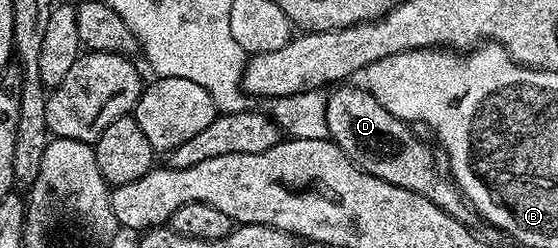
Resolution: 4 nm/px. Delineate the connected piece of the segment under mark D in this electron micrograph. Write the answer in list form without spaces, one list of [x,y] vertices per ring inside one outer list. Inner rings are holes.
[[[337,86],[326,100],[329,138],[338,149],[366,173],[428,198],[463,224],[473,224],[476,217],[469,202],[451,180],[434,177],[434,159],[425,143],[411,130],[413,128],[381,107],[369,90],[348,86]]]

